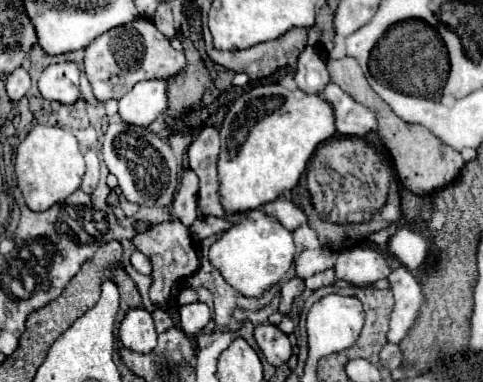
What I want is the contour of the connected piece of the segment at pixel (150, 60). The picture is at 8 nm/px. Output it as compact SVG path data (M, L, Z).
M136 18L134 22L108 30L90 42L84 52L84 72L98 102L106 102L110 98L120 100L136 82L152 78L168 80L186 66L184 52L174 50L170 40L154 26L152 20L146 18Z

